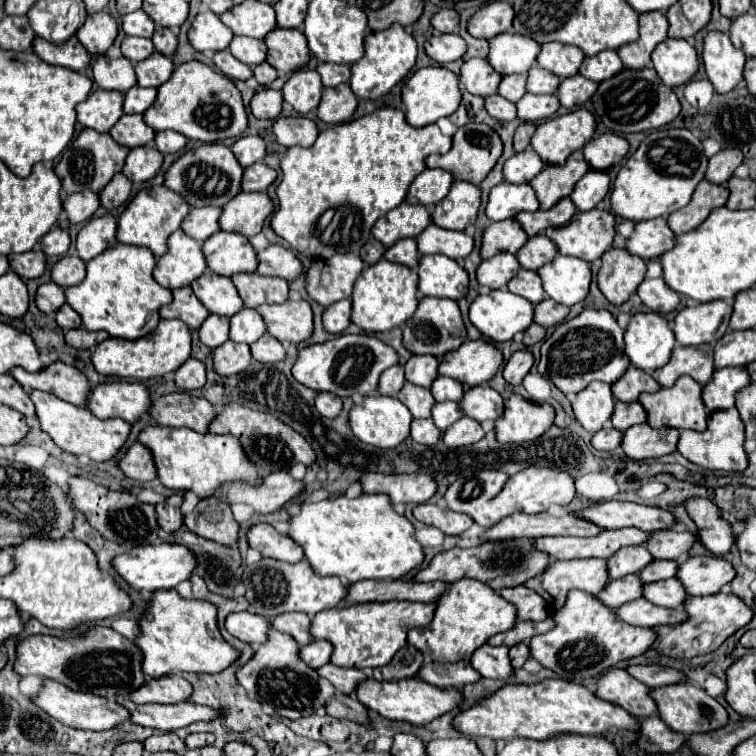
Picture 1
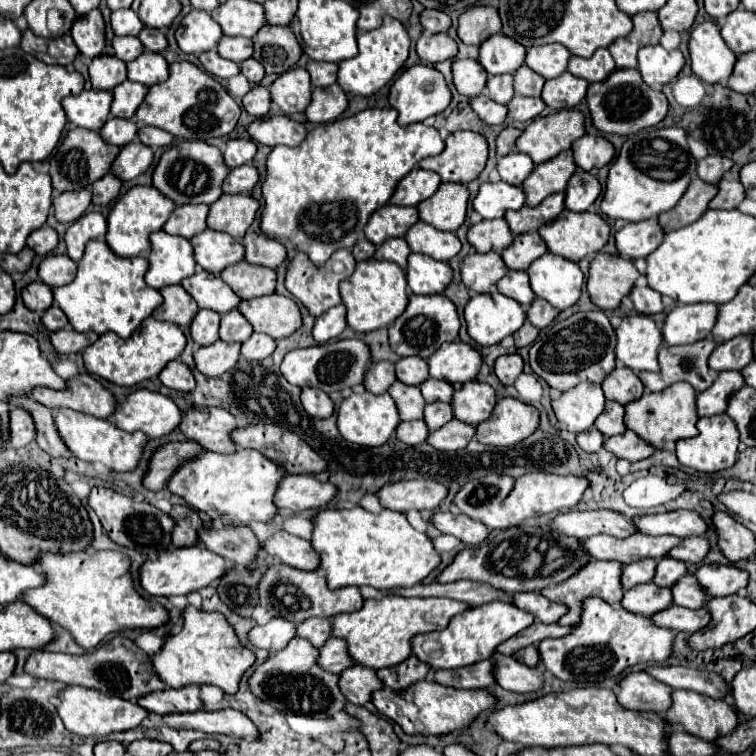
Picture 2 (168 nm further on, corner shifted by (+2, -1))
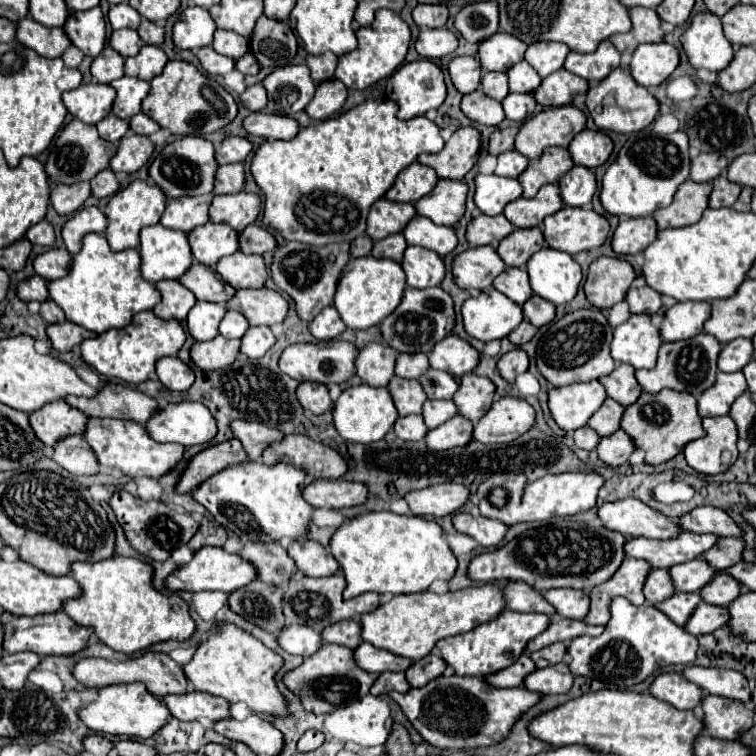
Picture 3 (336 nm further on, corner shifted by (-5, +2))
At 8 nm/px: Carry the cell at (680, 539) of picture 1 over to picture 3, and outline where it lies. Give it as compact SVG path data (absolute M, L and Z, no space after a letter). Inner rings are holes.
M720 538L718 548L712 548L704 558L716 570L726 570L742 560L744 540L742 538Z

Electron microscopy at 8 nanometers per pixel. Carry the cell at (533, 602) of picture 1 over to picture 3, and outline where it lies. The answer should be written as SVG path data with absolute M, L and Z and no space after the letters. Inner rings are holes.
M558 588L544 592L546 600L554 604L556 612L564 618L584 618L590 610L590 594L586 590L574 590L574 588Z

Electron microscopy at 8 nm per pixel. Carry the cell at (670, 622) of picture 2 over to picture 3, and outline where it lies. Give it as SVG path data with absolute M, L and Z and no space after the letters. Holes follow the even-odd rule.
M700 602L698 608L694 610L694 616L690 616L690 620L686 622L686 630L694 636L710 634L710 632L726 626L728 620L730 620L728 608Z

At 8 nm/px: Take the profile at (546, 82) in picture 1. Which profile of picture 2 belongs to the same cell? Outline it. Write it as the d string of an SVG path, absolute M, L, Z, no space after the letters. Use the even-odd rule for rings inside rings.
M523 65L515 75L515 93L517 95L529 95L529 97L541 97L545 79L541 75L535 75L527 65Z

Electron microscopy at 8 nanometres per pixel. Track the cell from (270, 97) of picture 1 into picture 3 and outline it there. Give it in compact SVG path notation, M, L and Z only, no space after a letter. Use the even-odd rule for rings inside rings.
M262 84L248 86L240 94L240 104L250 112L260 112L266 106L266 102L268 102L268 98L266 98L266 90L262 88Z

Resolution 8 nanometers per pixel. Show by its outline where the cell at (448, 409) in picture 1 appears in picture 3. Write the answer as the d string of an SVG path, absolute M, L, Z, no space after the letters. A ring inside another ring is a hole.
M426 400L424 408L422 408L422 416L424 416L424 422L428 428L436 428L456 414L458 412L456 412L456 406L452 404L452 400Z

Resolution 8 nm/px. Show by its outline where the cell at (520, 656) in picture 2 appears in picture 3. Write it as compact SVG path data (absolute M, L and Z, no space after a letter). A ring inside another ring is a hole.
M558 642L558 644L552 644L552 646L542 648L542 650L536 652L532 658L538 662L538 666L552 666L552 664L562 662L564 654L566 654L566 644Z

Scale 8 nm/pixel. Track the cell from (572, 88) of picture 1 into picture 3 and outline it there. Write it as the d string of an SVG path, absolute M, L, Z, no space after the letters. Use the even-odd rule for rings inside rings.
M560 68L558 72L552 72L550 76L542 78L542 84L534 90L534 98L540 106L566 106L572 102L576 94L586 94L588 82L584 78L578 78L570 74L568 70Z

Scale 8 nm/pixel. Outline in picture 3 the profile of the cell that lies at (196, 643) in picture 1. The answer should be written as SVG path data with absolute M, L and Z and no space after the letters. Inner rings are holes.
M222 624L218 634L210 636L198 646L192 662L184 664L184 670L194 690L220 696L230 704L246 702L254 714L272 714L282 718L290 714L286 698L276 684L276 674L282 666L284 658L274 650L266 648L260 640L236 628L234 624Z

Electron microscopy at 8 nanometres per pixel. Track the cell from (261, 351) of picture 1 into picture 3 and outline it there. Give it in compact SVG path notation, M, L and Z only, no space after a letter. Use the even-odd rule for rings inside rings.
M250 326L246 330L246 334L242 336L240 352L246 354L248 358L260 358L262 354L266 354L270 350L274 340L276 338L268 326Z

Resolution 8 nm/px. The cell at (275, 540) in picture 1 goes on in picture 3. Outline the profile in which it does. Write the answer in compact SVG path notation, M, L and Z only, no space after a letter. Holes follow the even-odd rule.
M300 540L288 546L288 552L304 576L332 576L340 570L336 558L316 540Z

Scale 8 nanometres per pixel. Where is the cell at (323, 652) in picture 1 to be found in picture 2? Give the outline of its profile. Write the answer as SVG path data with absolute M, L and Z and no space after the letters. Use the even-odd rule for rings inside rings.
M337 637L327 639L327 643L323 647L319 647L317 665L329 673L339 673L339 671L351 667L353 663L351 663L351 657L347 655L343 639L337 639Z

